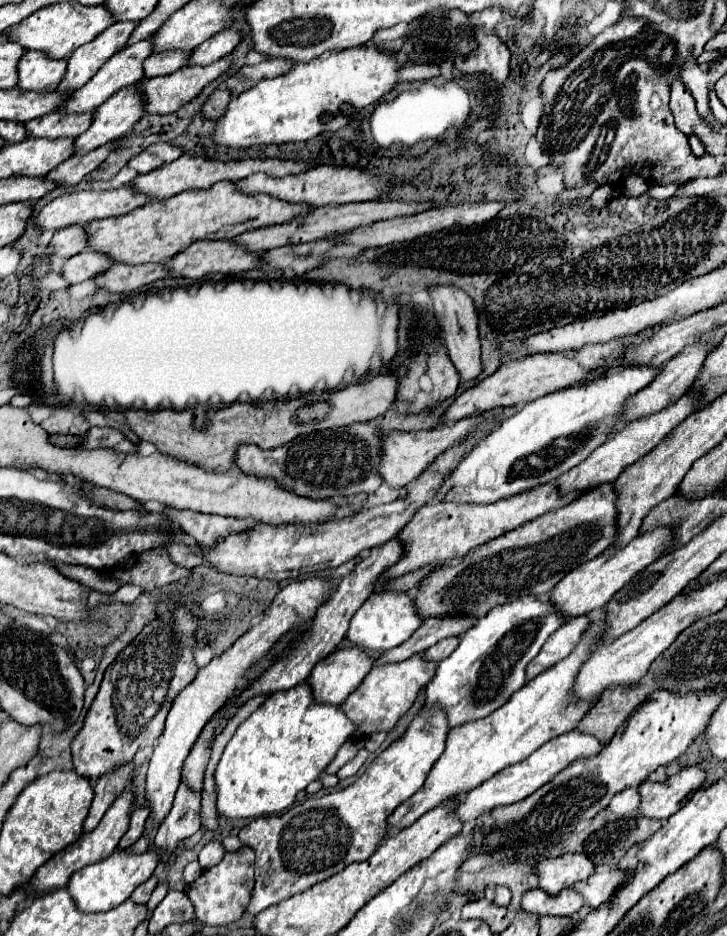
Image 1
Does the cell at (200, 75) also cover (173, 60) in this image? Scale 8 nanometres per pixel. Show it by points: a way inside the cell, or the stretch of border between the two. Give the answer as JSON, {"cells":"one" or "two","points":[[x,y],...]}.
{"cells":"two","points":[[144,78],[149,79],[156,78],[157,76],[166,76],[167,74],[172,74],[173,72],[179,71],[181,68],[184,68],[188,65]]}

